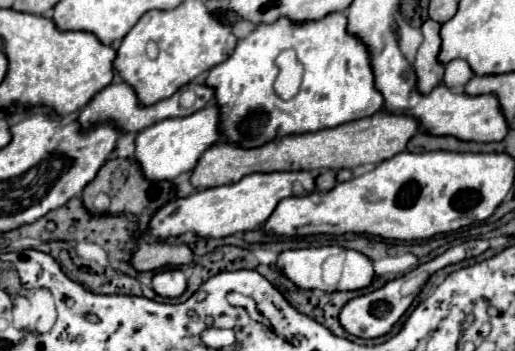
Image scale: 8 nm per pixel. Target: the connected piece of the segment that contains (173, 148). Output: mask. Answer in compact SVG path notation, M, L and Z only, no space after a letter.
M212 102L206 108L184 116L184 118L166 118L150 128L142 130L136 138L136 160L140 160L140 166L144 168L144 176L148 180L174 180L182 172L194 170L200 156L212 148L222 136L220 132L220 108Z

